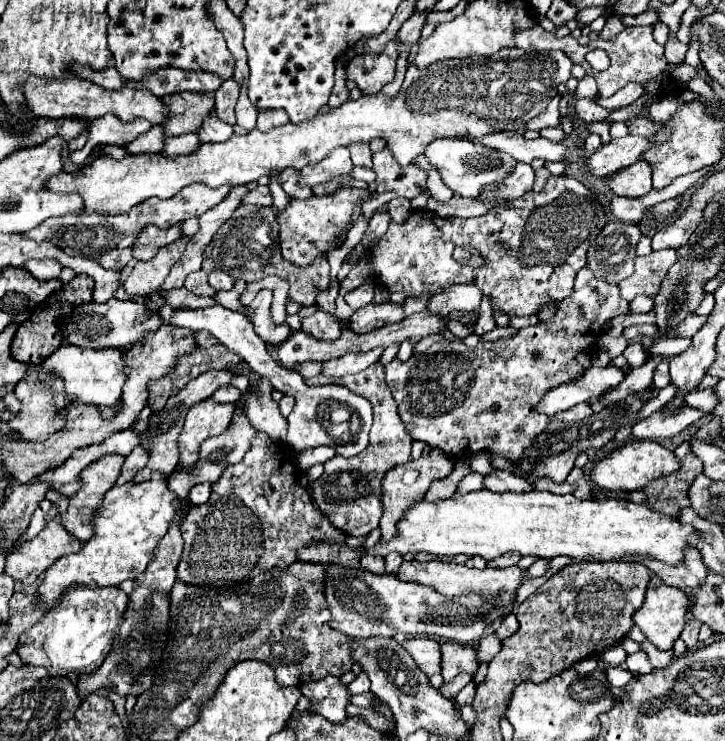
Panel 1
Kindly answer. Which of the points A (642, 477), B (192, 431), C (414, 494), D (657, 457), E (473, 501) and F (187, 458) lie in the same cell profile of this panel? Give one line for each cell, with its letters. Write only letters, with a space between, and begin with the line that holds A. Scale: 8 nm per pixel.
A D
B F
C
E

